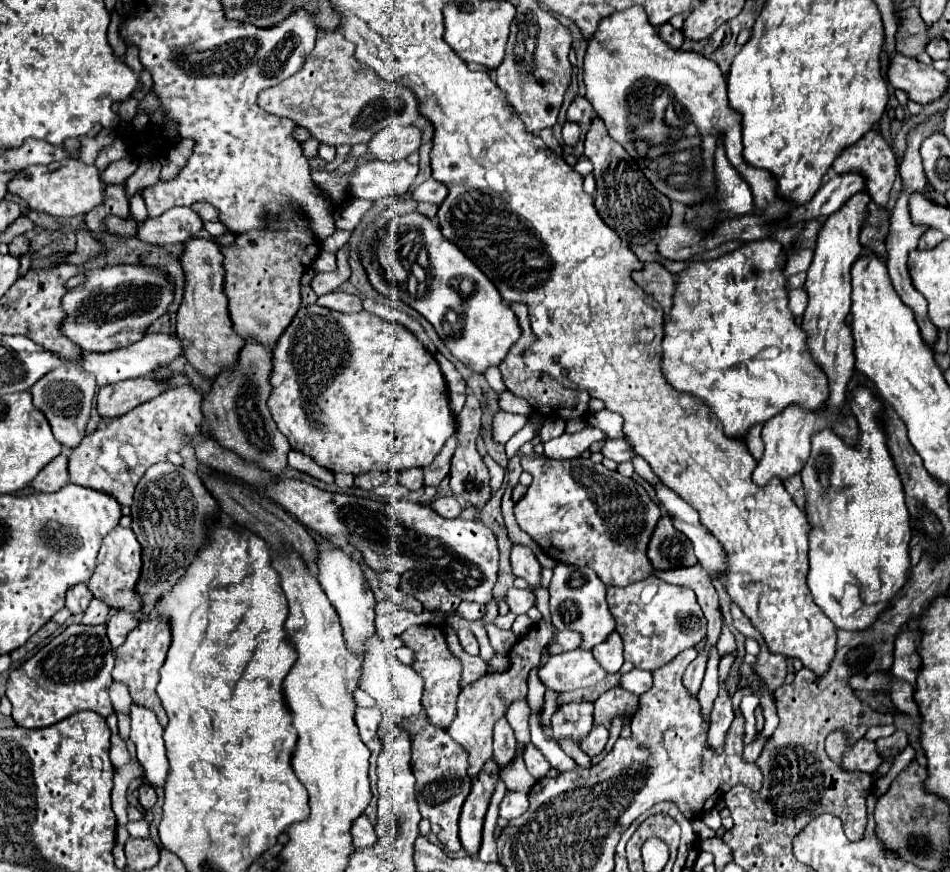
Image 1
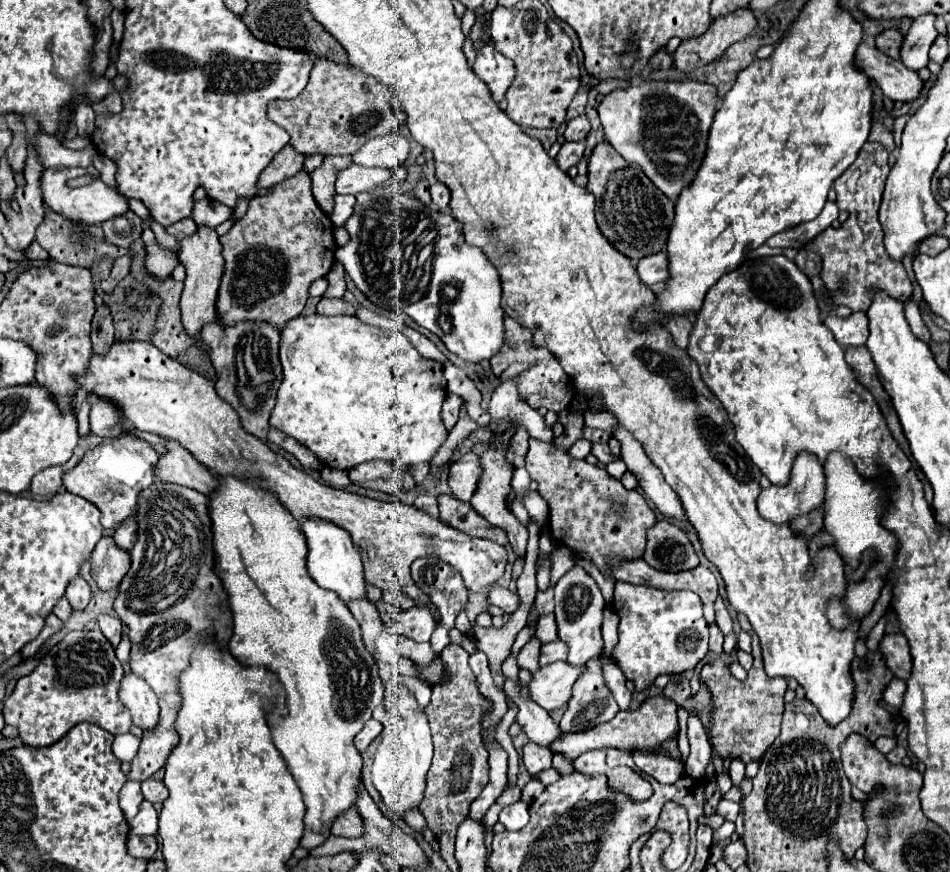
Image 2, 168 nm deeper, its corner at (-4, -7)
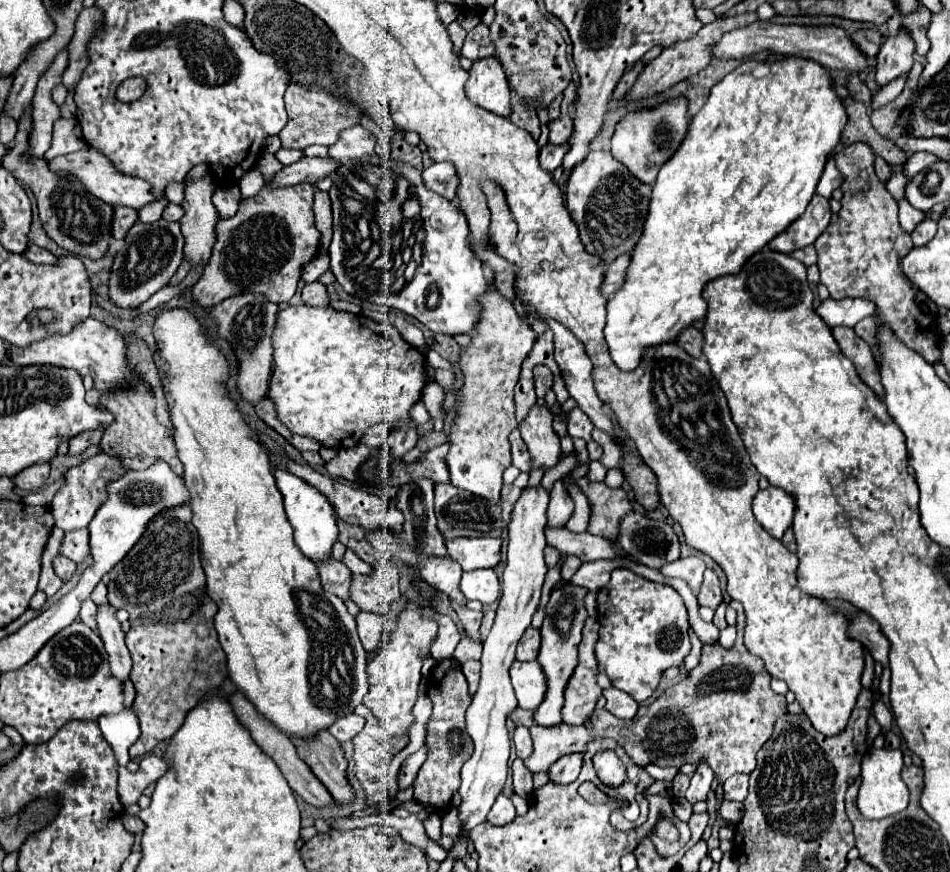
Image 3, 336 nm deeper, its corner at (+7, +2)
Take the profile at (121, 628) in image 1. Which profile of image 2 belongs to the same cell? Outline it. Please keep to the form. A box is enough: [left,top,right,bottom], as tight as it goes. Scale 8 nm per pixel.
[98,614,122,648]

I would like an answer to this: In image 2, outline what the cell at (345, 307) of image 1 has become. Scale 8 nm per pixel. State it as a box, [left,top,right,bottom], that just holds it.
[316,298,356,316]

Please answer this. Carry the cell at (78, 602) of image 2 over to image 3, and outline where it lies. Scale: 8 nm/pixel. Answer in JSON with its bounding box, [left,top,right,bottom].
[53,555,77,583]

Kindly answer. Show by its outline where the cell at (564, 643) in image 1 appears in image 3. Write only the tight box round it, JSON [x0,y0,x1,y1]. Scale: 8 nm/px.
[517,627,541,661]

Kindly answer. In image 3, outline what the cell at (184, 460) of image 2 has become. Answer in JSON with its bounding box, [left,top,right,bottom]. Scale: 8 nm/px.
[87,339,183,477]

